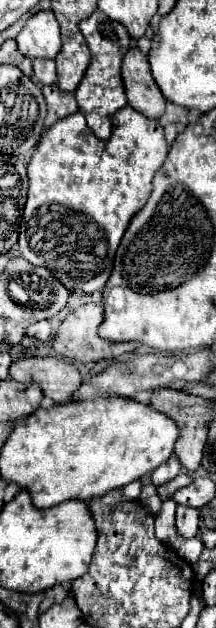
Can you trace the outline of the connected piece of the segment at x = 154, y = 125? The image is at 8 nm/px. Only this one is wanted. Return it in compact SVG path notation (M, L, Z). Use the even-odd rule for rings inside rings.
M131 106L115 112L111 138L99 140L85 122L83 112L75 112L67 118L57 120L45 130L37 148L33 150L31 162L27 166L29 176L29 196L23 212L21 234L19 234L19 254L33 266L47 268L65 288L91 294L101 290L111 274L113 256L127 230L129 220L137 214L151 194L153 174L165 162L169 144L165 140L163 128L157 120L151 120Z

